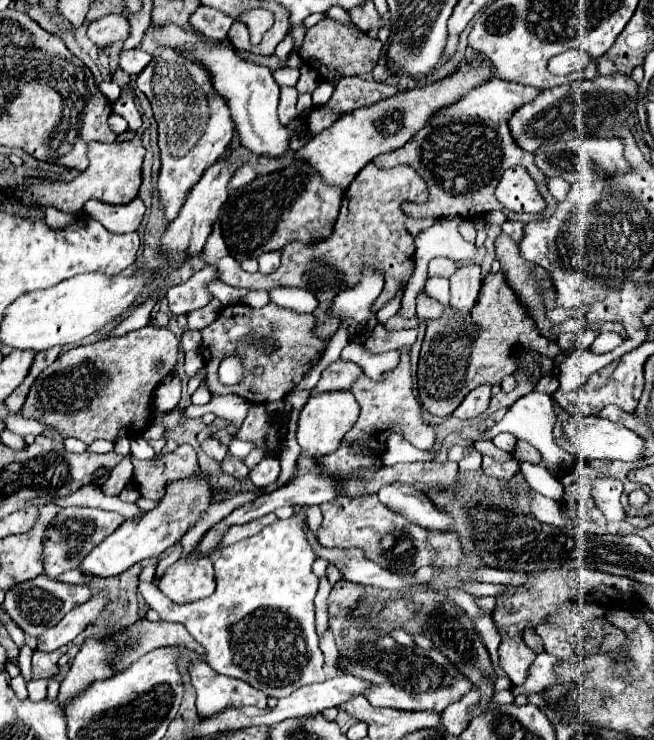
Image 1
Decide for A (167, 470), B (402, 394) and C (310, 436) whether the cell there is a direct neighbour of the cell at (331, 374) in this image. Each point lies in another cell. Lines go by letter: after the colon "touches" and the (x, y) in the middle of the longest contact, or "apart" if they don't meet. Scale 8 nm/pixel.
A: apart
B: touches (355, 381)
C: touches (332, 391)

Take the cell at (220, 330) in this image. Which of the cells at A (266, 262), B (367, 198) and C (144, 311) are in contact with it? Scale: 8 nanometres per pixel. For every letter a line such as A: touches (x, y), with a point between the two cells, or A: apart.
A: apart
B: touches (315, 329)
C: apart

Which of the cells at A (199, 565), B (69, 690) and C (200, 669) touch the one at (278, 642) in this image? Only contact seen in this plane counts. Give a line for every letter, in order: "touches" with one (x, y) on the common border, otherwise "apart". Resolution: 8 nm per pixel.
A: touches (196, 600)
B: touches (188, 632)
C: touches (237, 678)

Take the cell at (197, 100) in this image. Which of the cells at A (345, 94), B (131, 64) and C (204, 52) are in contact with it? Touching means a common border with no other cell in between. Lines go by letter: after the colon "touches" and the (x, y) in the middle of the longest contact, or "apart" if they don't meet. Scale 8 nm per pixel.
A: apart
B: touches (146, 65)
C: touches (211, 80)

